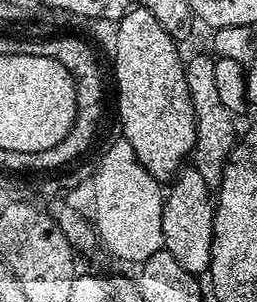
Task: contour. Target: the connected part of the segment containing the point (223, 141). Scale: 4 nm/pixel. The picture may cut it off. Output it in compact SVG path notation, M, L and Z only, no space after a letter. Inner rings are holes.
M210 54L207 55L195 55L191 60L188 58L185 70L197 121L193 166L201 173L201 177L205 177L208 187L215 189L223 180L227 159L237 142L237 131L235 135L235 123L231 120L234 119L233 112L225 109L225 104L221 102L221 97L217 93L217 80L213 78L215 59Z

